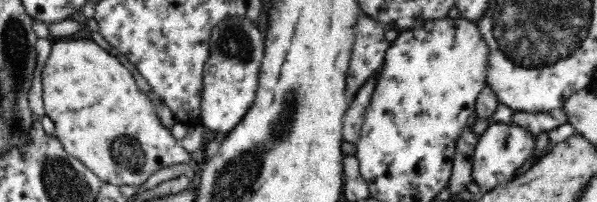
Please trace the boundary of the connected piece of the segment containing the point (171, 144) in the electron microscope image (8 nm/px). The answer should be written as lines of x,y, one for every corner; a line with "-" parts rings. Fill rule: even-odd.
86,33
77,37
53,40
52,48
42,67
42,99
46,115
55,126
55,137
60,141
69,159
76,158
88,167
103,183
117,186
142,185
155,172
192,161
186,151
164,127
155,112
152,100
136,85
128,67
103,49

